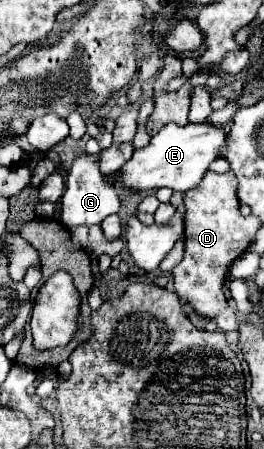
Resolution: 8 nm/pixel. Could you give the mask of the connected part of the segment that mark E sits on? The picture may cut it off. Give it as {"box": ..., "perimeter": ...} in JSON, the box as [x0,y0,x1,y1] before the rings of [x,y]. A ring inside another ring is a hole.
{"box":[104,123,226,193],"perimeter":[[[168,123],[158,131],[158,135],[150,139],[146,147],[136,149],[132,159],[128,159],[128,163],[124,163],[114,175],[104,177],[104,181],[114,183],[114,179],[120,179],[120,183],[128,191],[136,191],[136,193],[152,191],[160,187],[170,187],[174,191],[186,193],[188,189],[198,187],[200,179],[208,171],[208,165],[218,157],[218,149],[224,145],[224,141],[226,141],[226,133],[222,127],[192,125],[192,123],[180,127],[176,123]]]}

